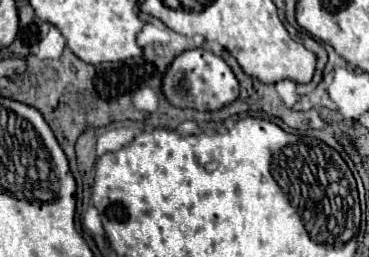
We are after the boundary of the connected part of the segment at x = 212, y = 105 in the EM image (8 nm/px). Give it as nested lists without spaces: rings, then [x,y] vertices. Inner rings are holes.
[[[188,49],[174,57],[168,65],[166,73],[162,75],[162,95],[174,107],[194,107],[202,111],[218,111],[228,107],[238,99],[240,85],[236,75],[232,73],[230,65],[206,49]]]

